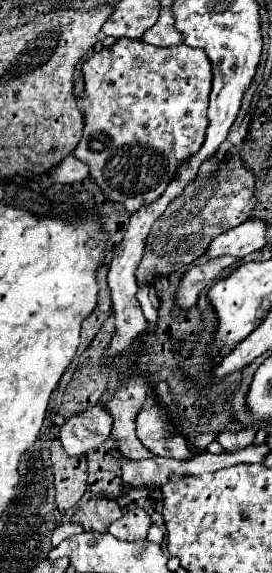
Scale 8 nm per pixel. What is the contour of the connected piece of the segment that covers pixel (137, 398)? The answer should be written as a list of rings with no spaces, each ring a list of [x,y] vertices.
[[[140,377],[128,379],[126,383],[122,383],[114,399],[110,399],[108,403],[108,413],[114,419],[112,437],[118,439],[120,451],[130,459],[152,457],[152,453],[136,437],[136,429],[134,429],[134,417],[138,415],[138,409],[146,401],[146,393],[148,393],[146,389],[148,385]]]

